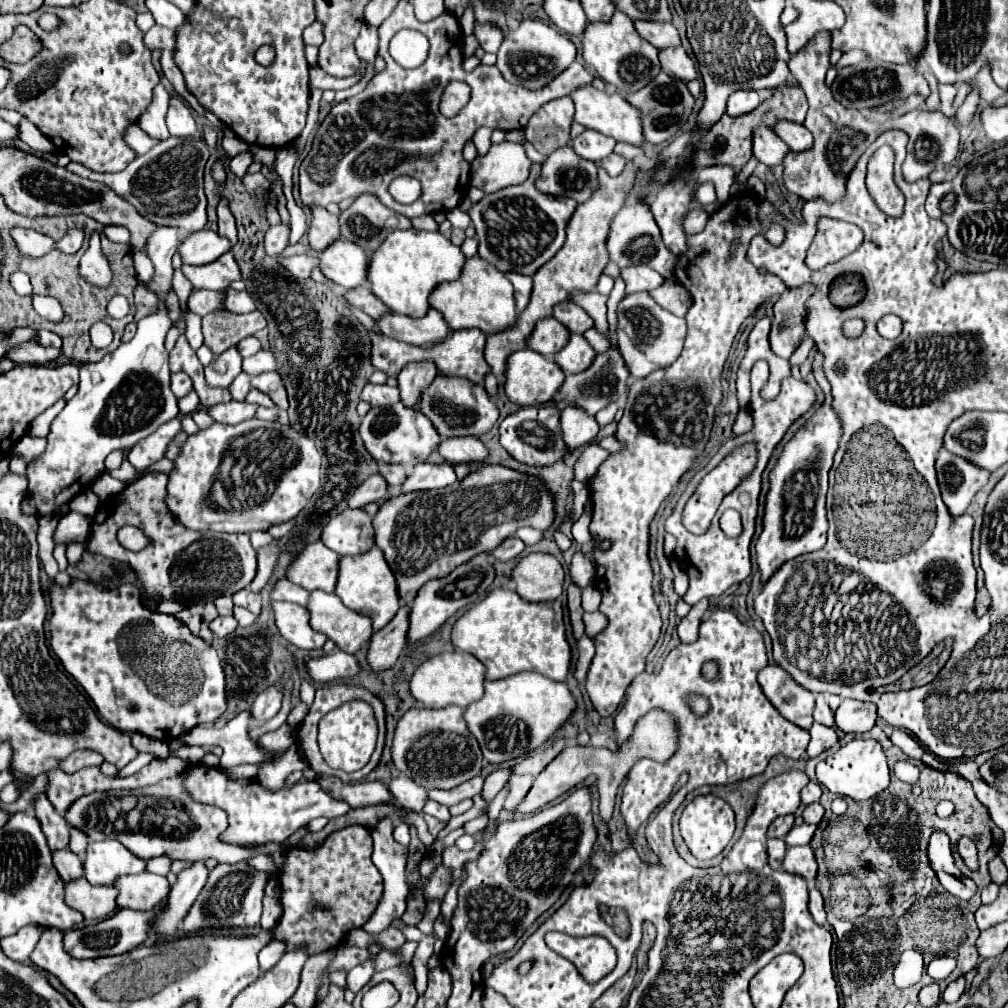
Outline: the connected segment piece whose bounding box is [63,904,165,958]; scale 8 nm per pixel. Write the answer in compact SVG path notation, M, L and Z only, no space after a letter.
M161 904L157 910L151 912L137 912L137 910L117 910L113 916L109 916L107 920L93 924L93 926L83 926L83 928L75 928L75 930L67 930L65 938L63 938L63 946L65 950L73 956L73 958L103 958L103 956L117 956L117 954L125 954L137 946L141 946L145 942L145 938L149 936L149 928L151 928L151 918L155 914L159 914L159 910L165 904Z

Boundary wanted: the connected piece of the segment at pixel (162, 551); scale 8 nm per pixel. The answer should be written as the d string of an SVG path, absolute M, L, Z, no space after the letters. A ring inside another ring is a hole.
M147 472L141 478L137 478L135 482L131 482L129 486L125 486L117 496L103 502L91 522L91 540L89 540L87 548L95 554L103 554L107 558L127 562L137 572L149 598L181 600L181 602L187 602L193 606L193 604L197 604L197 600L205 600L205 598L221 596L221 594L233 596L235 592L243 590L247 584L251 584L251 580L255 578L255 572L257 572L257 554L249 542L249 534L217 534L211 530L205 530L205 532L185 530L185 526L181 526L181 522L177 522L177 518L173 518L173 514L169 514L169 508L165 506L165 490L167 490L167 482L169 482L167 478L169 476L163 472ZM127 524L141 528L153 540L153 544L141 552L125 550L117 540L117 532L119 532L119 528L123 528Z

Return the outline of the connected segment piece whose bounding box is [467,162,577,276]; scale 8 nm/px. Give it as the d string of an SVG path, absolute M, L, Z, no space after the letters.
M531 164L531 174L525 184L507 186L493 194L485 194L467 212L479 240L477 256L493 264L501 272L517 272L533 276L545 262L549 262L565 242L565 226L577 208L577 202L565 196L541 194L535 188L541 164Z

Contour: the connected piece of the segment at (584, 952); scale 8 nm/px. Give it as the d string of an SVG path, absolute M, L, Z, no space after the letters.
M549 932L545 936L545 942L551 950L571 960L589 984L605 978L617 962L613 946L601 936L573 938L563 932Z

